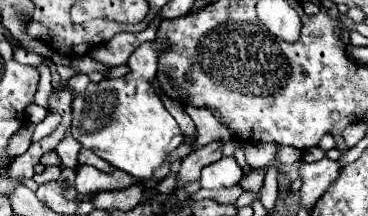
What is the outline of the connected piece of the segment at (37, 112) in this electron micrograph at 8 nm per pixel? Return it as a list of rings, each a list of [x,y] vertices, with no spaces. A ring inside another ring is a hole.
[[[28,105],[25,109],[25,114],[30,123],[34,125],[43,121],[47,115],[48,111],[38,105]]]

